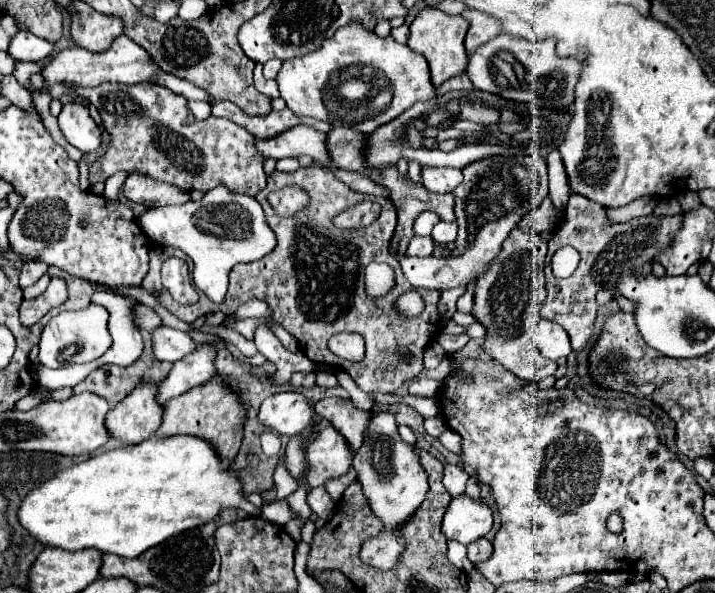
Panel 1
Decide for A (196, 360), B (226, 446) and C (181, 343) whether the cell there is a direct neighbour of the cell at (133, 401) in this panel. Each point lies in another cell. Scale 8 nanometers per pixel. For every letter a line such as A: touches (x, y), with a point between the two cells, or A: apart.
A: touches (155, 396)
B: touches (161, 419)
C: apart

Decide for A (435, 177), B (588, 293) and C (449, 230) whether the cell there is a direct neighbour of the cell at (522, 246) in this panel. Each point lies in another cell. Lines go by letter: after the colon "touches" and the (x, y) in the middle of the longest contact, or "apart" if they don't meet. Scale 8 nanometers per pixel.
A: apart
B: touches (543, 271)
C: apart

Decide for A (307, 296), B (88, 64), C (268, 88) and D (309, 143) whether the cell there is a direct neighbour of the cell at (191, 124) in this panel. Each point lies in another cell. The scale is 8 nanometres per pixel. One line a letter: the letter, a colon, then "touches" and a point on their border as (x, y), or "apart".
A: touches (264, 188)
B: touches (114, 82)
C: apart
D: touches (258, 150)

